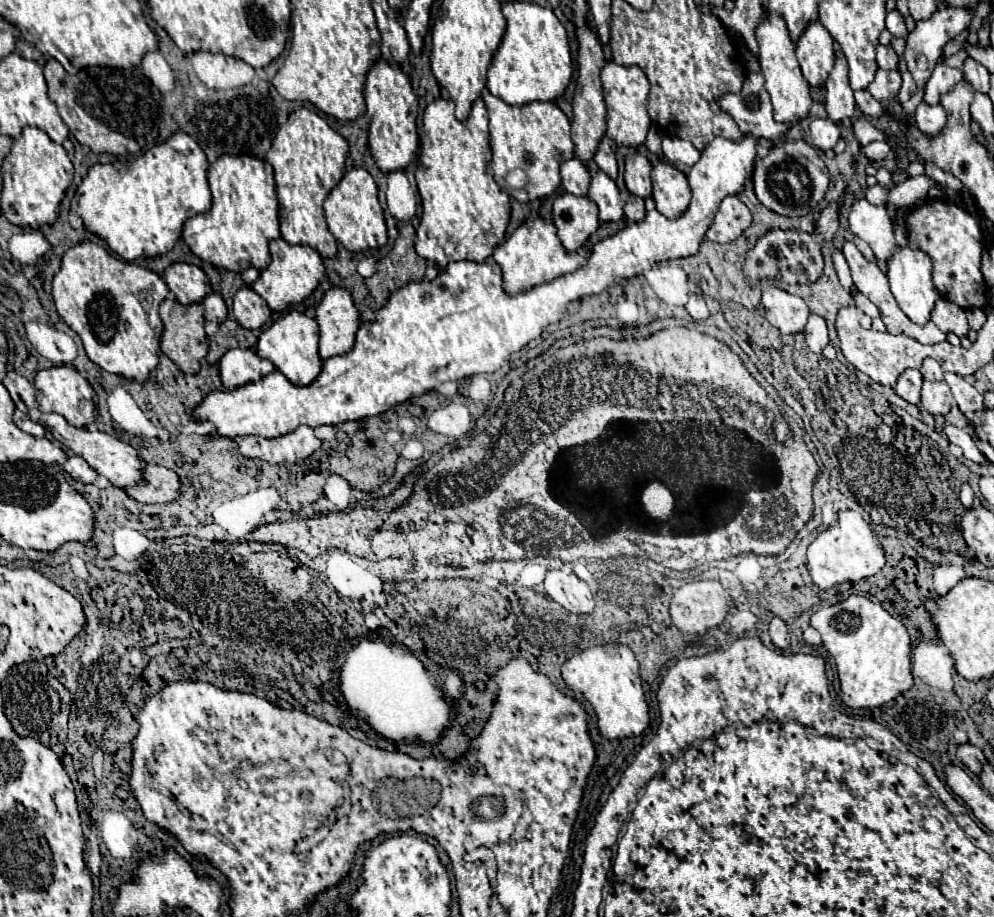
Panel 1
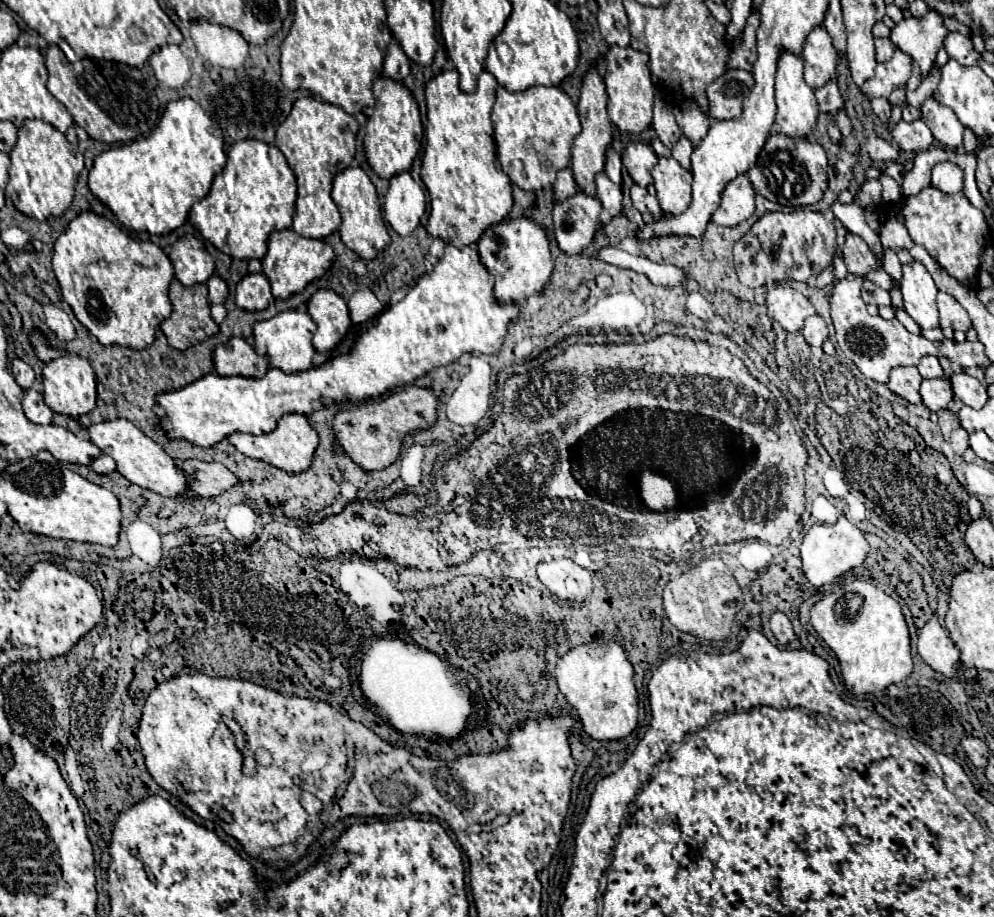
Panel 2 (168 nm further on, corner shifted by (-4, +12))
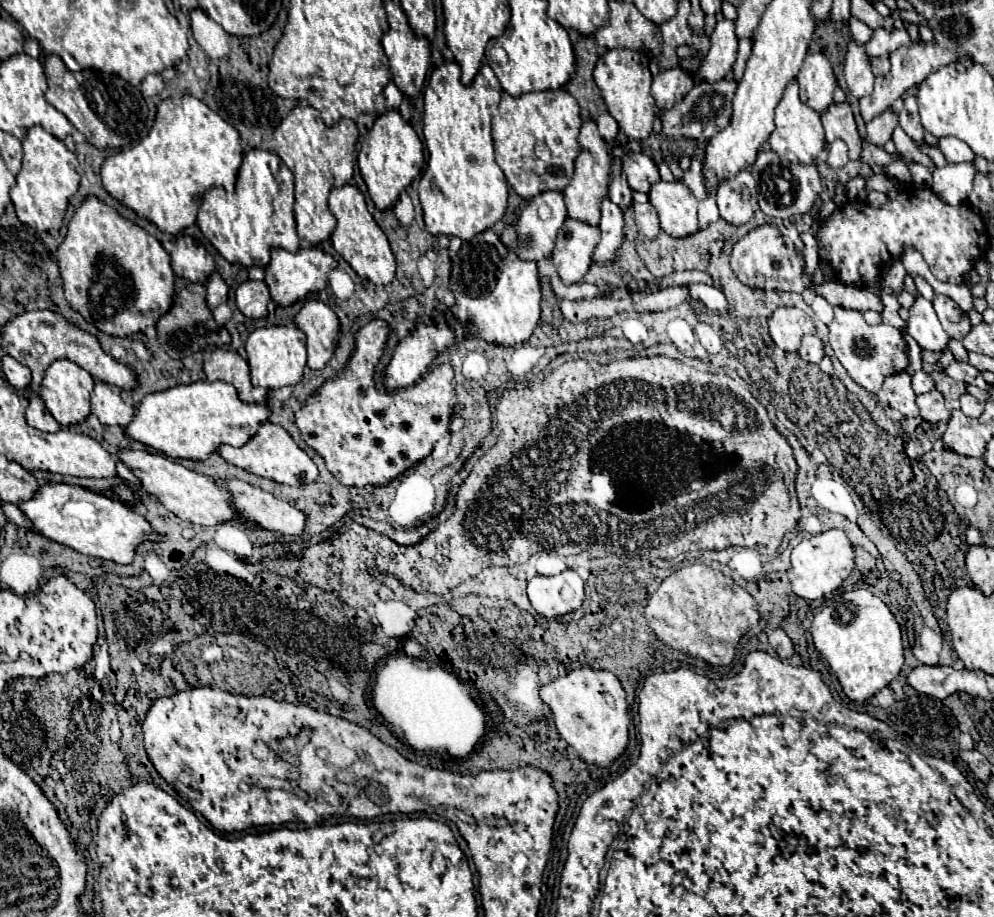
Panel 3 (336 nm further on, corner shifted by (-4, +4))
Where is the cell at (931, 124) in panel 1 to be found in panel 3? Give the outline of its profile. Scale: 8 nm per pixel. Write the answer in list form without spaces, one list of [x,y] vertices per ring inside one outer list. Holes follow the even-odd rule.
[[[944,136],[938,140],[938,148],[946,156],[948,162],[972,162],[974,154],[966,142],[960,142],[954,136]]]

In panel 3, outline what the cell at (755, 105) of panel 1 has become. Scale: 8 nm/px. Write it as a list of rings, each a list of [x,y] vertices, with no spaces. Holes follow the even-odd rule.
[[[722,80],[716,84],[702,82],[700,86],[694,86],[682,102],[678,102],[672,110],[662,110],[660,122],[662,122],[662,132],[668,138],[688,138],[688,140],[698,140],[698,142],[708,142],[714,134],[724,130],[730,124],[732,116],[732,98],[736,94],[736,80]]]

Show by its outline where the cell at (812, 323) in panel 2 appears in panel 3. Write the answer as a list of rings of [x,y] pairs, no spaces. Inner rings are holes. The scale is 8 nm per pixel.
[[[806,334],[802,338],[802,344],[798,348],[800,358],[804,358],[806,362],[814,362],[818,364],[824,358],[824,344],[816,334]]]

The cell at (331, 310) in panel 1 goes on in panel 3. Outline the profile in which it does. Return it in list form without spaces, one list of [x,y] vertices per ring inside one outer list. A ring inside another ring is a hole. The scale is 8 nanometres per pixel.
[[[310,300],[294,318],[296,326],[306,334],[308,366],[320,370],[334,356],[338,346],[340,322],[330,306],[320,300]]]

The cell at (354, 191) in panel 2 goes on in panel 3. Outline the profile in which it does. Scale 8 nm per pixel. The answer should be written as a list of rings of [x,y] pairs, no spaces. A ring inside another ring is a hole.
[[[346,184],[346,186],[334,188],[330,192],[328,204],[330,204],[330,212],[338,220],[338,226],[332,234],[332,244],[334,244],[336,252],[356,270],[356,274],[360,278],[372,280],[374,284],[390,284],[394,280],[394,272],[396,272],[396,258],[390,250],[386,234],[380,230],[380,226],[374,222],[372,214],[368,212],[364,194],[356,186]]]

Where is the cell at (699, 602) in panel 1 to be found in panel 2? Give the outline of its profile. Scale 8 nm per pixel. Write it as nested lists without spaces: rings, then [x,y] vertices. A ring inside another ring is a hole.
[[[704,558],[700,564],[664,586],[662,602],[666,618],[674,628],[704,640],[720,642],[730,636],[734,618],[744,606],[744,594],[730,568],[720,558]]]

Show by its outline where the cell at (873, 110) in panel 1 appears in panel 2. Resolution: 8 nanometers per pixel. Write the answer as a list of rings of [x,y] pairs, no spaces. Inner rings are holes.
[[[874,98],[874,100],[872,100],[872,110],[874,110],[874,114],[876,114],[884,124],[888,124],[892,108],[890,108],[890,104],[888,104],[886,98]]]

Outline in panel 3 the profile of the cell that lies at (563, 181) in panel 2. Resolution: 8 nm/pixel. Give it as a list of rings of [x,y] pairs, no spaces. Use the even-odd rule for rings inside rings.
[[[554,190],[554,192],[544,192],[544,194],[538,194],[522,212],[522,216],[518,218],[516,226],[512,224],[508,230],[504,230],[500,234],[502,242],[510,248],[510,250],[516,250],[516,254],[520,254],[520,258],[524,260],[542,260],[542,258],[548,258],[552,254],[552,248],[554,248],[554,240],[556,240],[556,234],[558,230],[562,228],[564,220],[566,220],[568,212],[566,212],[566,204],[564,204],[564,196],[562,192]]]

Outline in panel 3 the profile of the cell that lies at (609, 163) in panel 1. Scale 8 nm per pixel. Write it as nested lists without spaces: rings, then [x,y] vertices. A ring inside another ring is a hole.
[[[622,174],[616,176],[616,178],[612,178],[608,196],[610,196],[610,200],[616,202],[622,210],[632,204],[632,190],[630,190],[630,186],[628,186],[628,182],[626,182],[626,178],[624,178]]]

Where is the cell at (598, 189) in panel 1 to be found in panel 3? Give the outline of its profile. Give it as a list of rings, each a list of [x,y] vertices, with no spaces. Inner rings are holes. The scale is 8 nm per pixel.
[[[610,198],[602,200],[602,218],[600,218],[600,242],[594,250],[594,262],[598,264],[606,264],[610,262],[616,254],[616,248],[620,246],[622,238],[624,238],[624,218],[622,218],[622,210],[620,206],[616,206]]]

